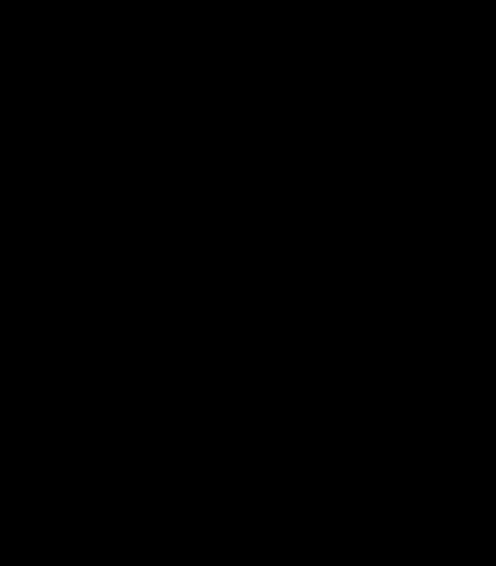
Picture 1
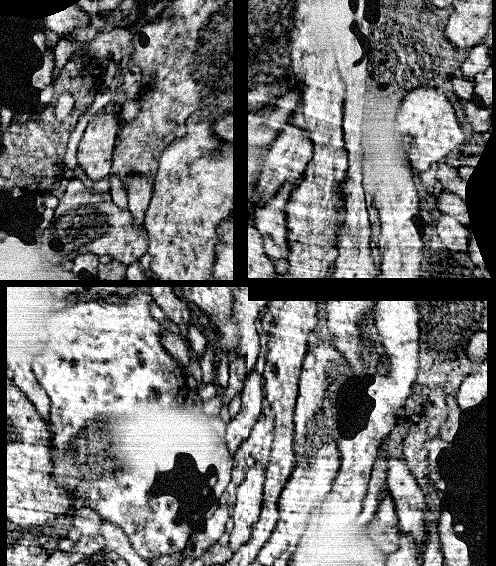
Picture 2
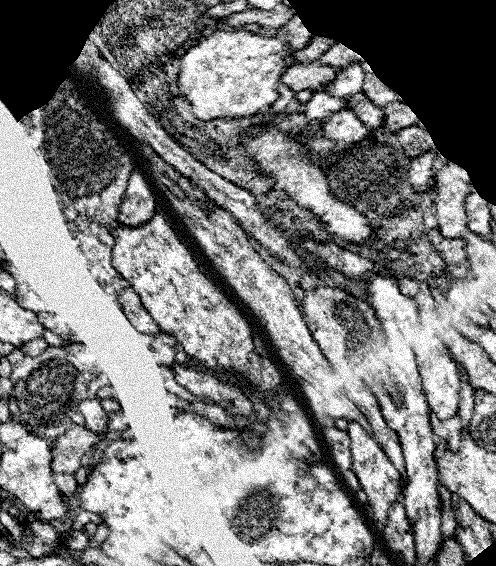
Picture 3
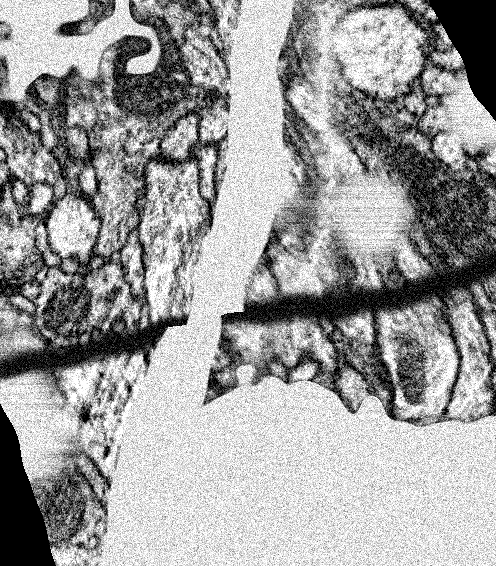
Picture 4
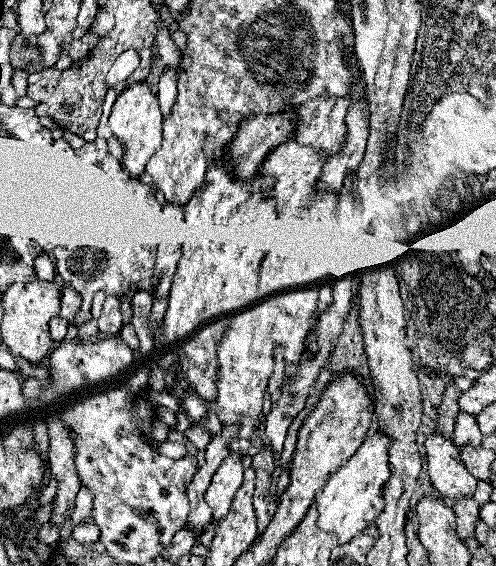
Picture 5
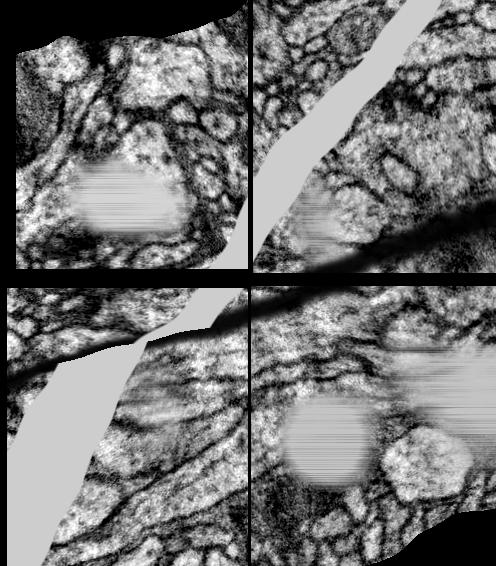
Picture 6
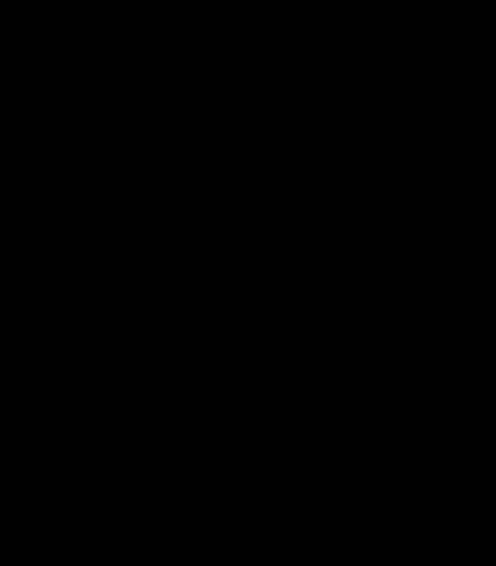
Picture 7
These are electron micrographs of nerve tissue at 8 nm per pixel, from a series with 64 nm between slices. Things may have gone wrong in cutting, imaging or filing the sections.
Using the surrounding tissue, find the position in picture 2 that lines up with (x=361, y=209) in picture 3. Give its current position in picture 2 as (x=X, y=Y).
(x=414, y=330)

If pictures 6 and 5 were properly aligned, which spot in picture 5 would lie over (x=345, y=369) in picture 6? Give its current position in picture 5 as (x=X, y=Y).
(x=353, y=180)

